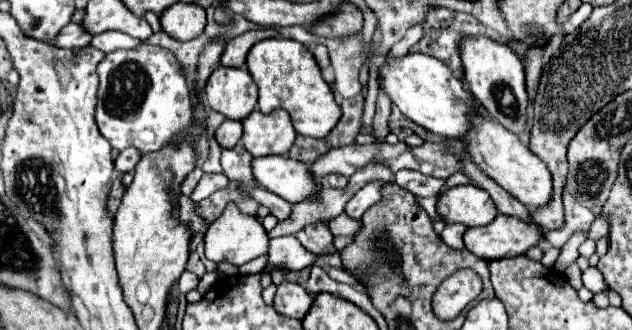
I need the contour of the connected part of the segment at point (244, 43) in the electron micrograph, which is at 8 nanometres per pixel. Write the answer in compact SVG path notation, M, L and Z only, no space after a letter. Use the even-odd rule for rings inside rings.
M259 28L259 30L251 30L245 32L241 36L235 36L233 40L227 42L223 56L221 56L221 66L229 66L229 68L245 68L245 56L249 52L249 48L265 38L275 38L279 36L279 32L275 28Z

